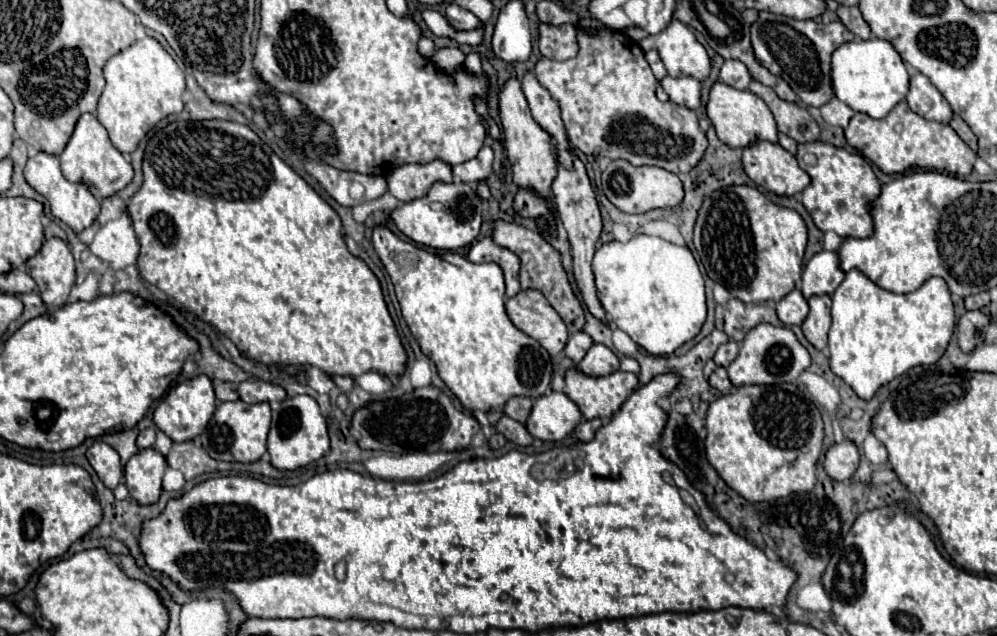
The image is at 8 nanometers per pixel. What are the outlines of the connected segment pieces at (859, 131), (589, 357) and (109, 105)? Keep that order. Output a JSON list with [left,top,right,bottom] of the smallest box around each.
[[846,100,976,178],[578,344,620,376],[98,36,186,154]]

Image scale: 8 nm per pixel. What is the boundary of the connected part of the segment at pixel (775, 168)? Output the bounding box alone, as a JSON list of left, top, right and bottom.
[742,140,810,196]

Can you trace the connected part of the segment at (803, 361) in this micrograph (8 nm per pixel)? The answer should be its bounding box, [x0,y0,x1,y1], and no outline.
[728,324,810,386]

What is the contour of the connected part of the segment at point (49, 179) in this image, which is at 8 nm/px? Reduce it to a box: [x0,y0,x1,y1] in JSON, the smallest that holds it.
[24,152,100,234]

